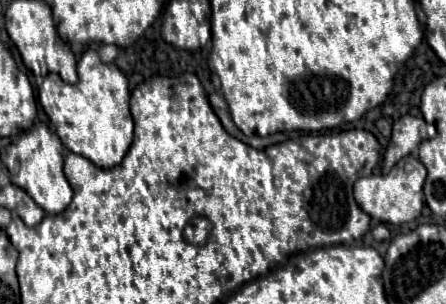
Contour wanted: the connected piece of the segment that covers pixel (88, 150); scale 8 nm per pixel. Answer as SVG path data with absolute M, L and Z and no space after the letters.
M94 49L82 53L78 61L78 77L80 81L76 85L68 85L58 73L48 73L38 89L38 101L44 107L50 125L56 129L64 147L68 147L72 153L84 155L102 169L114 167L124 159L134 131L132 115L128 109L128 79L114 63L102 63Z

